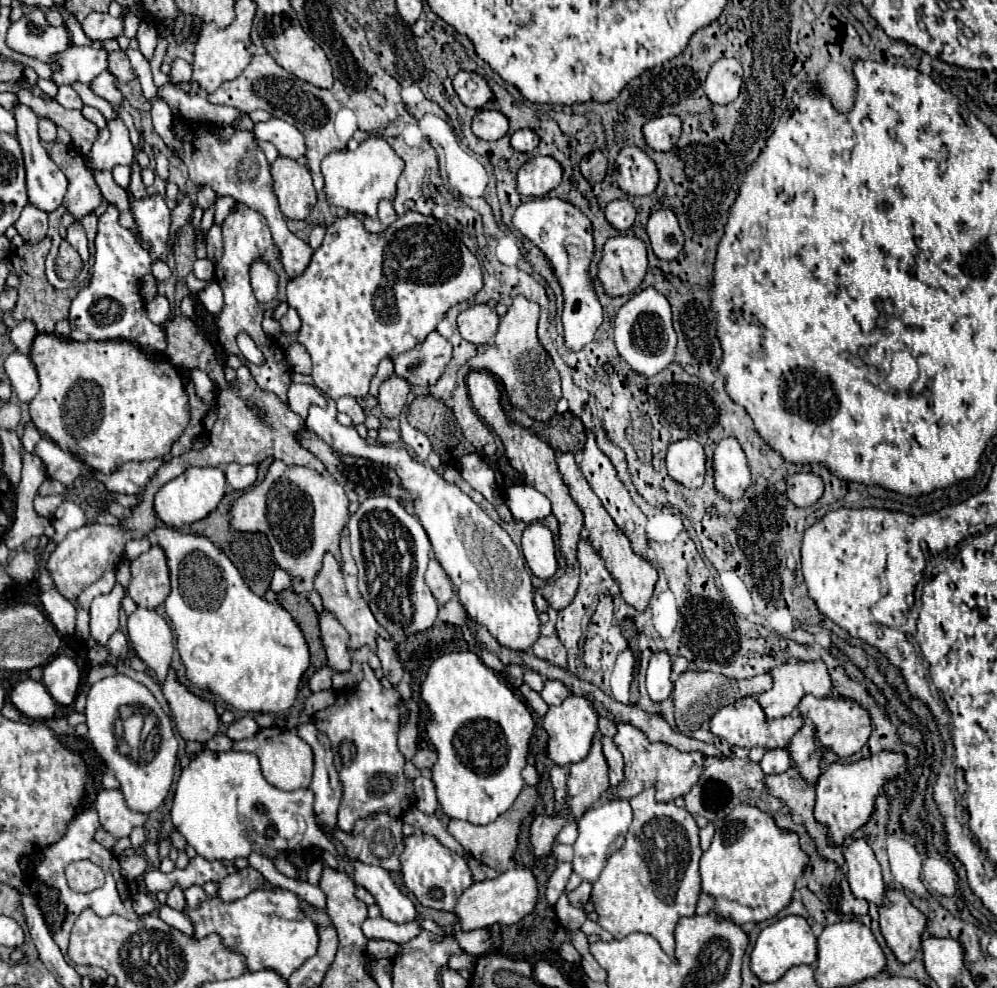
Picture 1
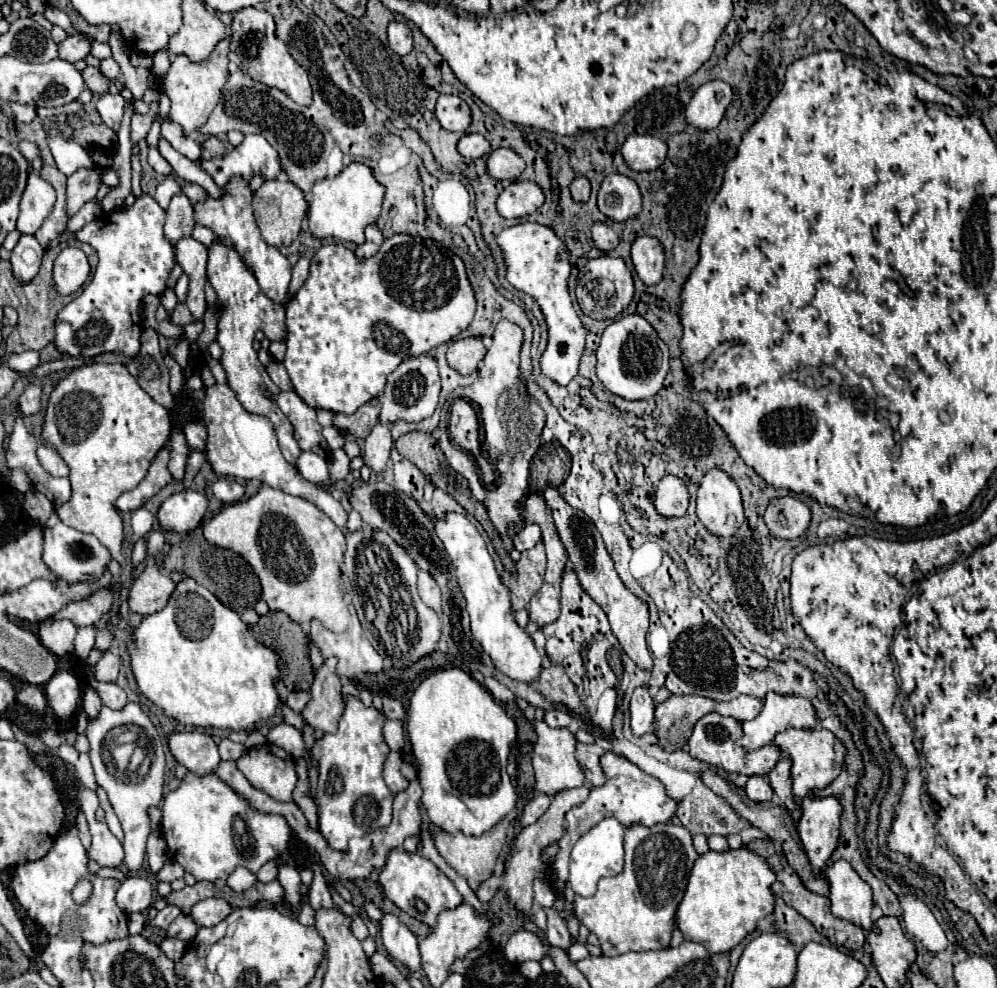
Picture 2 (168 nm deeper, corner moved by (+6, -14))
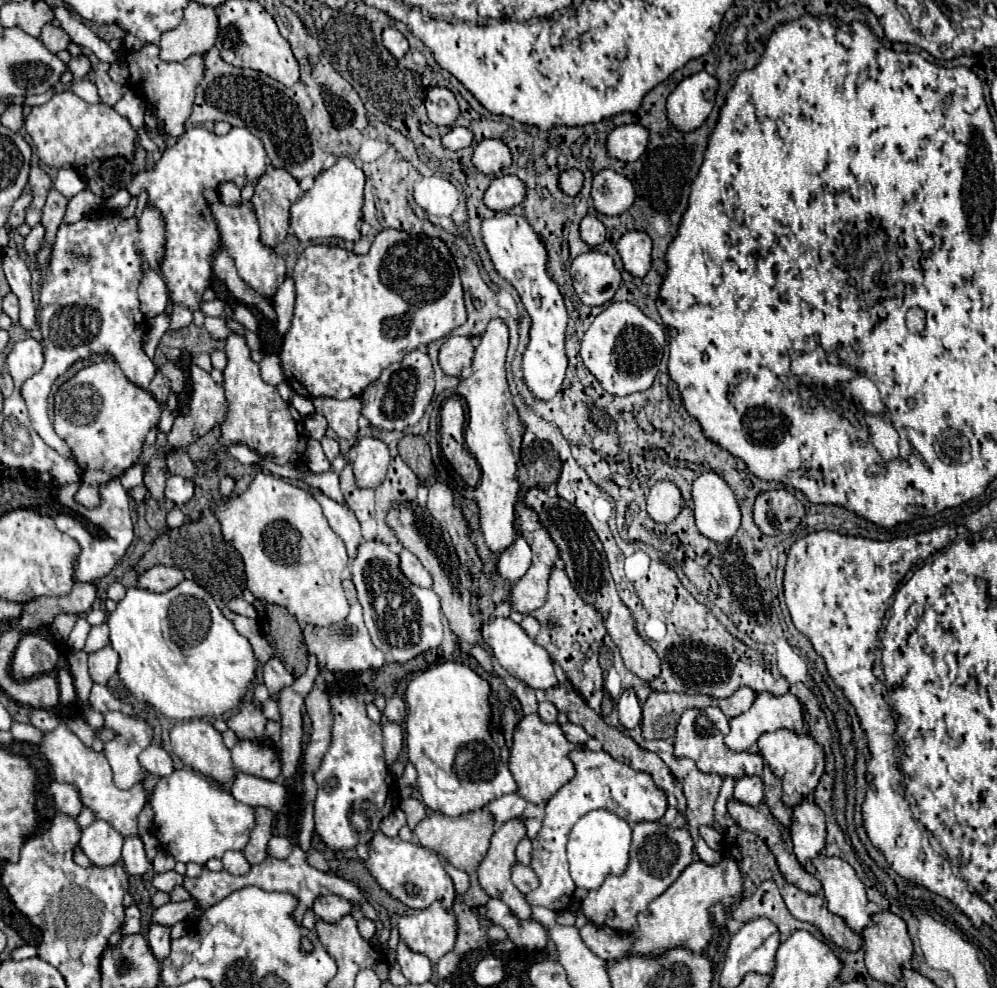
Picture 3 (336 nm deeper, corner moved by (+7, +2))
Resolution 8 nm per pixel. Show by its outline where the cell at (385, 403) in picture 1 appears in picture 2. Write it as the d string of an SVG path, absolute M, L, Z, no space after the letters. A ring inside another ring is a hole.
M377 422L369 436L365 438L365 446L363 446L363 460L369 468L373 468L375 472L383 472L387 458L389 458L389 450L393 446L393 438L391 438L391 424L381 424Z

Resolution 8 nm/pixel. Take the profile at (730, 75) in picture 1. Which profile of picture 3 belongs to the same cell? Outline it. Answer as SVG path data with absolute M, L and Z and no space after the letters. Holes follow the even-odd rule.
M698 72L684 78L666 102L670 124L680 132L692 132L700 128L714 106L716 90L718 80L708 72Z

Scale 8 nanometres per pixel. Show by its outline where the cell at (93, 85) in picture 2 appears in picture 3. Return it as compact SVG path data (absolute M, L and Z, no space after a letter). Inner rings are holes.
M76 56L68 62L68 70L72 72L74 80L82 80L90 72L90 60L86 56Z

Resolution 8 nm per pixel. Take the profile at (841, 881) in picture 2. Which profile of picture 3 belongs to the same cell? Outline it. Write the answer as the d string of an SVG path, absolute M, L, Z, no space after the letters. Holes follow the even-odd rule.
M820 854L816 860L812 860L812 864L816 866L816 876L822 882L822 890L824 890L824 898L826 898L828 910L832 914L840 916L856 934L860 934L864 928L868 928L868 924L872 924L870 914L866 912L868 898L866 898L864 884L856 876L854 868L848 862L840 860L840 858L830 858L830 856L824 856L824 854Z

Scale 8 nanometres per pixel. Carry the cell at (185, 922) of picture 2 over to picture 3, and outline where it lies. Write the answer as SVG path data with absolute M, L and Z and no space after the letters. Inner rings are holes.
M152 924L150 932L148 932L148 946L150 946L150 952L156 956L158 962L168 958L168 952L170 952L170 928Z

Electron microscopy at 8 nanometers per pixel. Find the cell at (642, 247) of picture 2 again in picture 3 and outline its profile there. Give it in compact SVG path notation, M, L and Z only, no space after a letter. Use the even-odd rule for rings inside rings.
M626 232L618 242L616 242L616 252L624 264L624 270L630 272L632 276L644 276L650 270L652 262L652 240L648 238L646 232Z

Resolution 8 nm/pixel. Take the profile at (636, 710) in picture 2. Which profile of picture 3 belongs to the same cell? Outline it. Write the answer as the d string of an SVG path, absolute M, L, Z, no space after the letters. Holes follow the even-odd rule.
M626 690L626 692L620 696L616 708L618 708L618 720L620 720L620 724L622 724L624 728L630 730L630 728L640 726L642 706L640 706L634 690Z

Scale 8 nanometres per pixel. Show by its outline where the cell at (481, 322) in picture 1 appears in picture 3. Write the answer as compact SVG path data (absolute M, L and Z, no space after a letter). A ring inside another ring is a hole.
M448 336L440 348L440 368L446 376L460 376L472 364L474 346L466 336Z

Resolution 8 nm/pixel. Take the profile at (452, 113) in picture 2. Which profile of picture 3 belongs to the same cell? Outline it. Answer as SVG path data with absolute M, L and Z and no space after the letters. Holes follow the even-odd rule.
M432 88L426 94L424 104L430 122L434 122L436 126L450 126L460 114L454 94L446 88Z

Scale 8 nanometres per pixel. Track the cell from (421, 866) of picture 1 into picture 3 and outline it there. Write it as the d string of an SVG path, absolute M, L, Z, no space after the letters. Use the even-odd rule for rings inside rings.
M376 832L376 836L368 844L368 858L364 860L364 864L384 890L406 906L414 910L422 910L422 908L428 908L432 902L440 900L444 908L448 910L452 908L452 902L454 902L452 878L446 874L444 866L440 864L438 856L432 850L414 842L388 838L382 832Z

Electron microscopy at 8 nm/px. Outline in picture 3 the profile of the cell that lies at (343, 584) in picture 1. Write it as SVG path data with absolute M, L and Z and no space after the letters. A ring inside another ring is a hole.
M350 582L350 614L344 622L332 626L306 626L302 630L304 644L310 654L318 658L318 666L324 672L364 672L364 670L378 670L384 666L384 654L372 644L368 628L362 618L362 606L356 598L356 588Z

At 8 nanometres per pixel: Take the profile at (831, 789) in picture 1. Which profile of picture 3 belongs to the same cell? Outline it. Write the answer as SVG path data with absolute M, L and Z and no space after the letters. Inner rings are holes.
M804 800L794 808L790 836L794 844L794 854L802 866L814 860L824 850L824 822L824 812L812 800Z

